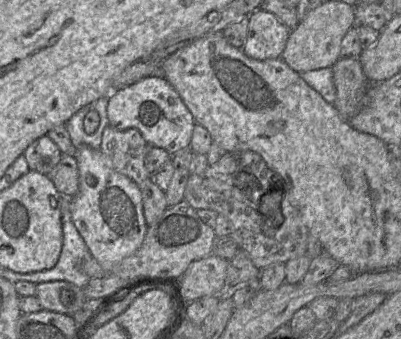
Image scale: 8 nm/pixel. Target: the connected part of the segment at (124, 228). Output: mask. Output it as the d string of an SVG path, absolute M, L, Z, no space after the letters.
M80 146L73 149L72 155L77 161L79 187L71 198L71 220L92 257L110 273L117 263L135 253L143 243L147 224L142 195L138 185L115 171L100 150Z

